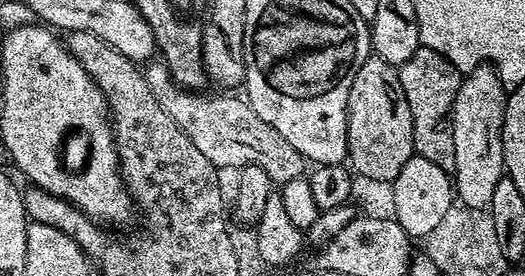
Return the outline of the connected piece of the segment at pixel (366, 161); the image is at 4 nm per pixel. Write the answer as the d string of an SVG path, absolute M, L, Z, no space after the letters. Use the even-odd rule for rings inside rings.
M369 57L354 73L354 85L348 98L348 158L351 170L362 178L391 183L402 173L402 165L413 157L414 129L410 117L410 105L406 105L406 93L402 93L402 81L399 70L386 61Z

